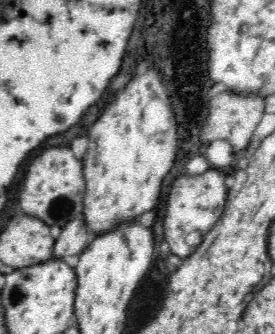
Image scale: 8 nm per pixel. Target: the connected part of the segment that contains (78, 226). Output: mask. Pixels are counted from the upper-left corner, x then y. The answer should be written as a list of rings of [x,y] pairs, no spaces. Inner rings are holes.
[[[83,218],[67,222],[63,226],[61,236],[56,239],[53,257],[69,258],[69,256],[80,255],[88,246],[87,238],[89,238],[89,228]]]

